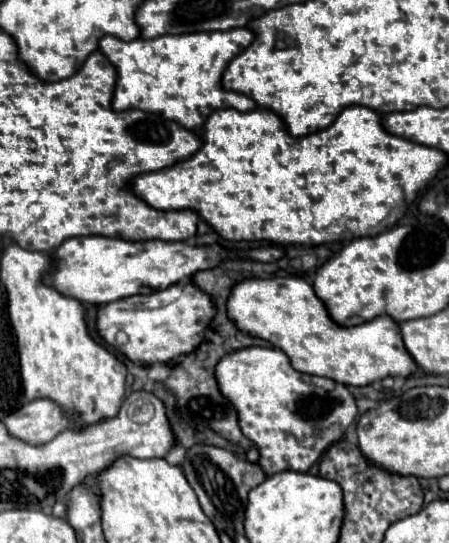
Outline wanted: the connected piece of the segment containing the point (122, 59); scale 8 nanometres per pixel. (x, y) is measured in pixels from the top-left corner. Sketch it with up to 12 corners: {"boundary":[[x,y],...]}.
{"boundary":[[247,27],[133,41],[105,35],[111,107],[195,133],[257,109],[221,83]]}

